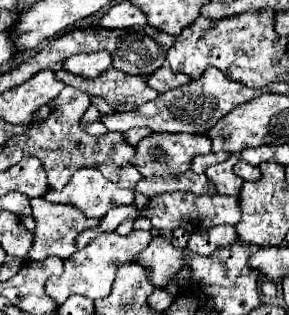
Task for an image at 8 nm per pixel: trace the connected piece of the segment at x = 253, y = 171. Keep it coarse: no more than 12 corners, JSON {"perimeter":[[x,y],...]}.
{"perimeter":[[243,159],[233,171],[243,181],[257,181],[259,167],[245,163]]}

